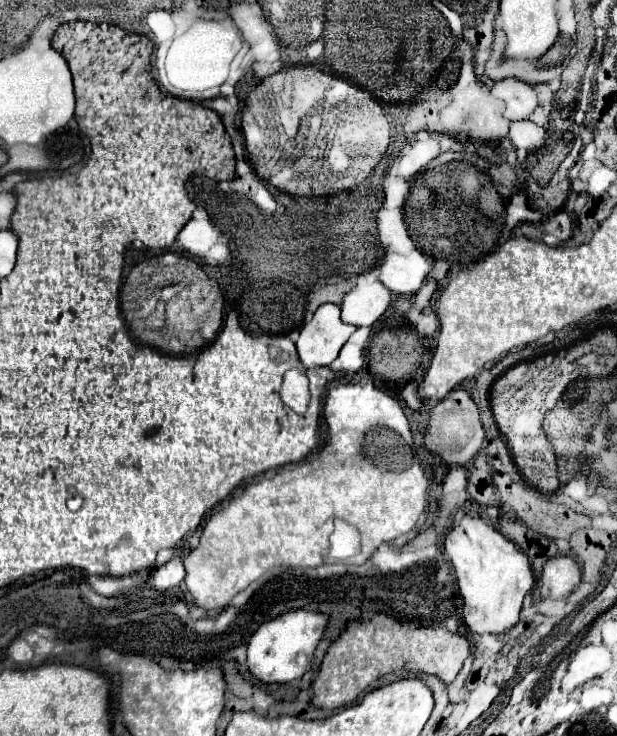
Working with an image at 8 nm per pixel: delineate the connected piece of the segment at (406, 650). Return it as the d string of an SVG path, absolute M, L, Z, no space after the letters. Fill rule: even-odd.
M376 614L372 620L368 622L350 622L348 628L344 630L344 634L330 644L322 666L318 670L318 676L312 680L312 706L320 708L320 710L336 710L336 708L344 708L348 704L352 704L374 680L378 680L380 676L388 674L388 672L396 672L396 670L406 670L406 672L424 672L424 674L432 674L438 676L444 684L450 684L464 660L470 656L470 644L464 636L452 634L446 628L424 628L416 622L400 622L388 614Z

